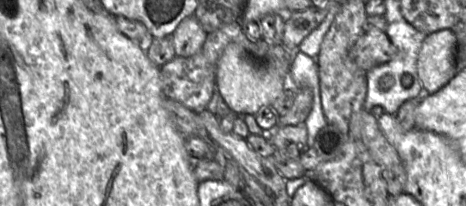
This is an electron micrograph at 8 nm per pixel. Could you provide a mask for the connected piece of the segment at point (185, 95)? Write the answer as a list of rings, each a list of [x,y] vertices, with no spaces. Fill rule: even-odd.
[[[202,50],[190,57],[175,55],[160,67],[165,96],[197,113],[207,109],[216,88],[216,75],[217,65]]]

